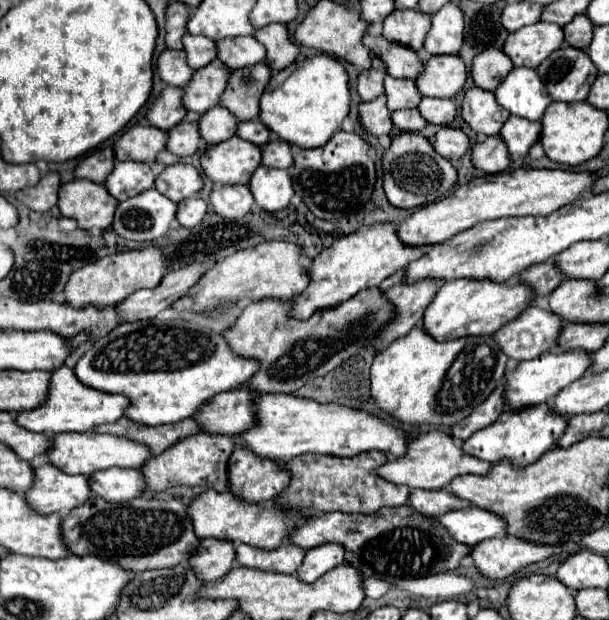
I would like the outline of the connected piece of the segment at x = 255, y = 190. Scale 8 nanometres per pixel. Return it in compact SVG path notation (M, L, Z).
M263 165L253 173L249 189L255 197L255 203L269 213L285 209L293 197L289 173L283 169L267 169Z

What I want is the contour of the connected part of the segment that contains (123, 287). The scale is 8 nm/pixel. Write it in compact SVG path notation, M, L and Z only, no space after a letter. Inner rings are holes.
M145 247L141 251L127 251L127 253L115 253L109 257L103 257L95 263L89 263L77 271L71 273L67 285L65 285L65 303L75 309L85 307L109 307L119 301L123 301L127 295L139 291L139 289L153 289L165 271L165 259L161 255L159 247Z

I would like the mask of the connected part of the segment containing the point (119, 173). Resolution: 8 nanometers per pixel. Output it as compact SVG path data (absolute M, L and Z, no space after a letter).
M117 161L113 173L107 177L107 191L119 201L131 199L153 187L155 175L147 163L137 161Z

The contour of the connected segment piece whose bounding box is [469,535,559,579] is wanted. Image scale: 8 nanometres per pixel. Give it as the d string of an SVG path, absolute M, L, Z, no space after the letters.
M493 537L475 545L469 553L477 571L487 579L505 579L529 563L547 559L559 547L531 545L517 537Z

